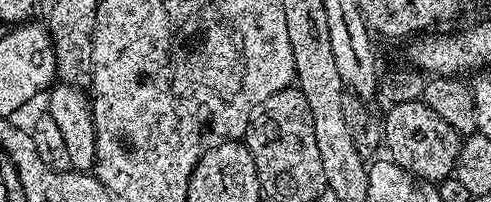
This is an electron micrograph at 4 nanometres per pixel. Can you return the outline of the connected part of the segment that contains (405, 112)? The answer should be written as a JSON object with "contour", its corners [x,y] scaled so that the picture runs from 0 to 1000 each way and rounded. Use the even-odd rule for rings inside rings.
{"contour":[[[859,500],[796,520],[784,550],[778,668],[784,752],[794,752],[788,757],[792,792],[862,896],[890,906],[927,851],[943,683],[921,629],[912,629],[912,609],[904,609],[888,550],[874,540]]]}

